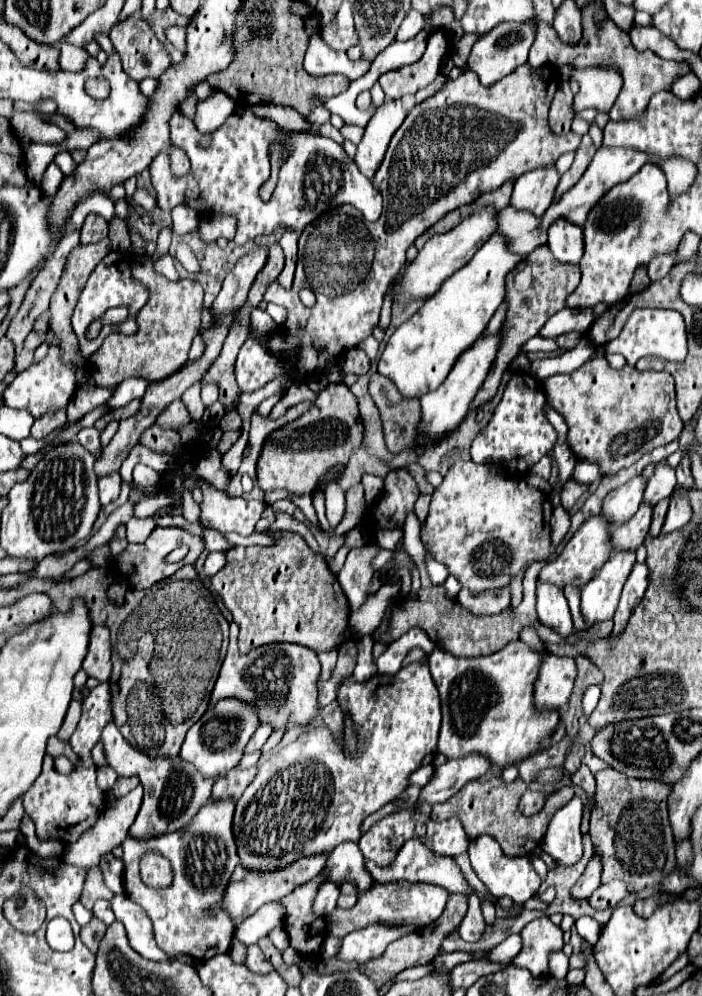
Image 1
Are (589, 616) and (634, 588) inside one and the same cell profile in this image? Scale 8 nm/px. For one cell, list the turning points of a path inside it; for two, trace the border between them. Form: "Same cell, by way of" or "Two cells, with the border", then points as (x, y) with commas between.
Two cells, with the border (613, 620), (617, 612), (623, 587), (636, 562)

